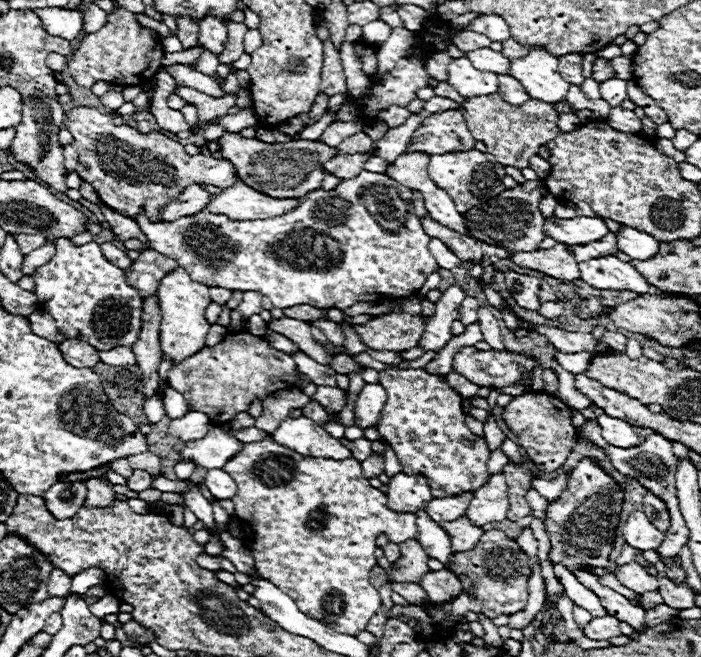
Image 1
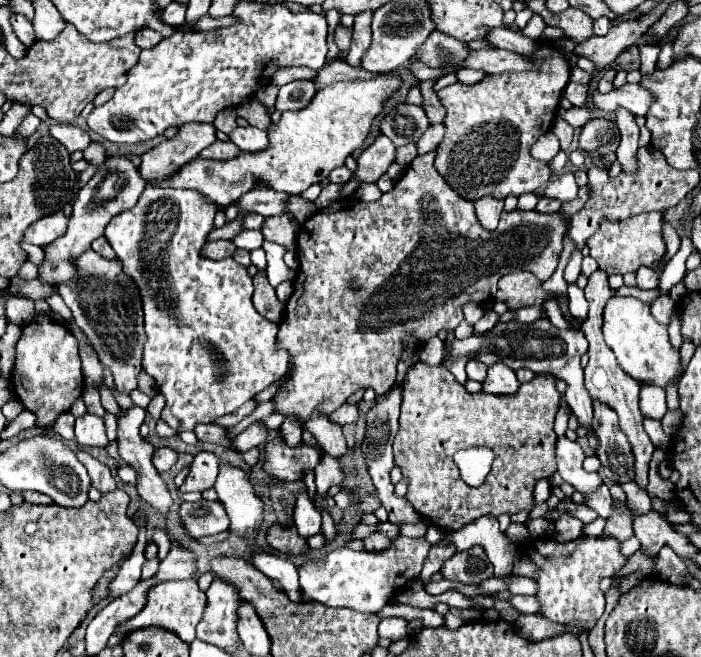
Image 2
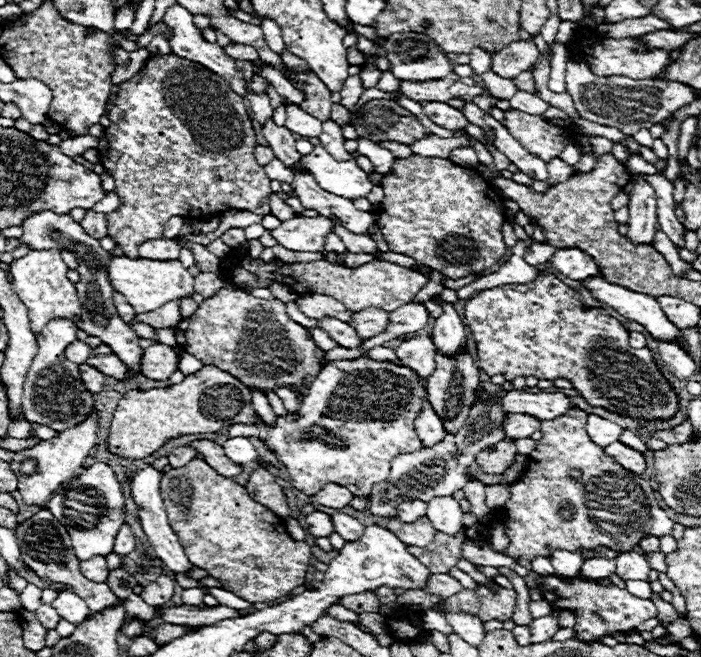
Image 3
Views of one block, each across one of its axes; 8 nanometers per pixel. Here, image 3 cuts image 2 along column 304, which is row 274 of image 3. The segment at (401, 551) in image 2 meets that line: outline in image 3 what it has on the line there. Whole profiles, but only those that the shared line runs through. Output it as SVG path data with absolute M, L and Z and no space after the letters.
M560 248L554 252L554 256L548 262L552 268L556 268L560 274L572 280L584 280L600 274L592 256L588 256L580 248Z

